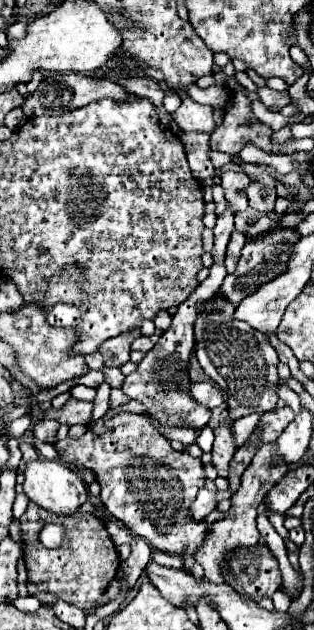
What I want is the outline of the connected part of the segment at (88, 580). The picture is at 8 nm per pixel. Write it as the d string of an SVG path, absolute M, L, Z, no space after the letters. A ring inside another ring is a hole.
M31 501L19 521L23 533L23 559L27 565L29 583L35 583L41 591L53 593L65 603L75 605L83 611L97 607L99 597L105 593L107 585L115 579L119 569L119 555L115 543L111 541L103 521L89 513L77 513L73 517L51 515L49 511L39 509ZM47 523L61 523L65 527L65 541L59 549L47 549L39 541L39 531Z

